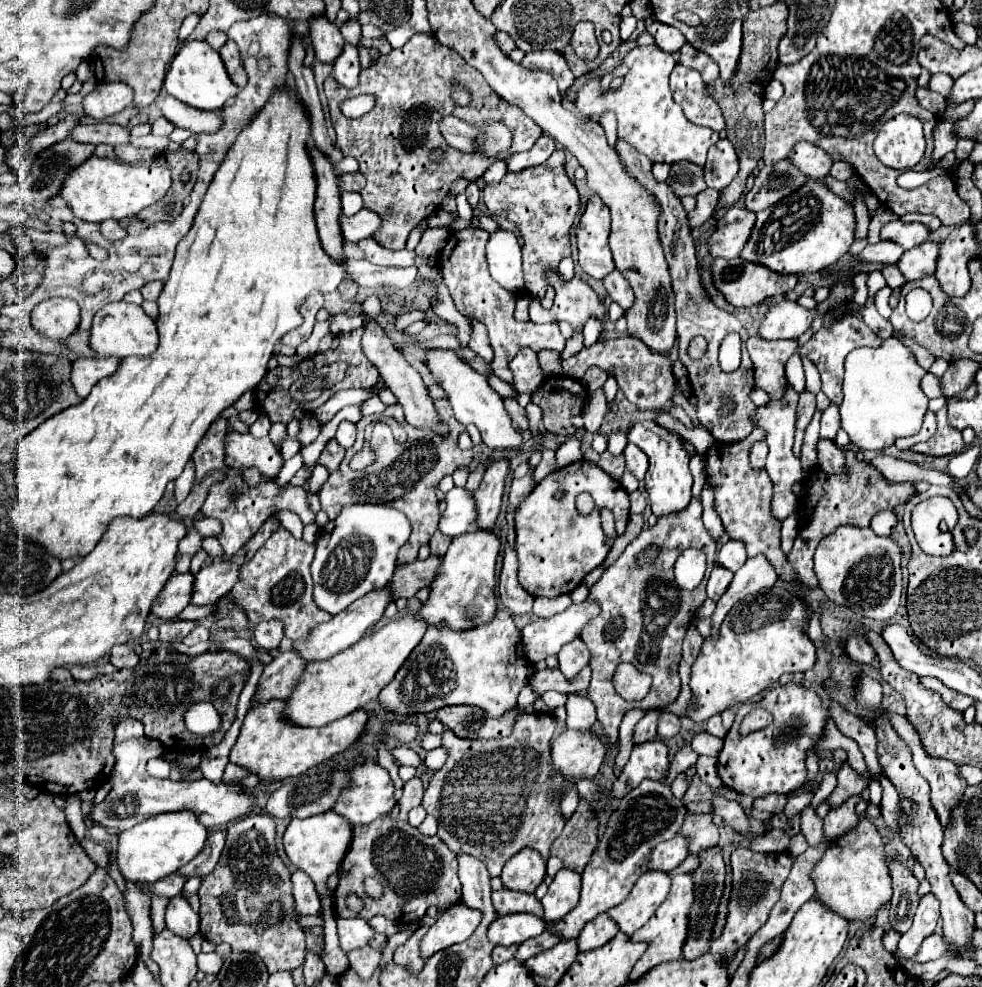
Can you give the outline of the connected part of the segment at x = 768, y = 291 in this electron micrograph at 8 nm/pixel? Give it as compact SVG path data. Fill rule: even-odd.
M717 259L713 265L713 283L715 287L725 295L725 299L729 303L733 303L735 307L749 307L749 305L757 305L761 301L765 301L767 297L775 297L775 295L781 295L781 293L787 293L791 291L799 277L797 275L781 275L781 273L773 273L769 267L765 265L757 265L757 263L751 263L751 261L741 261L739 259Z

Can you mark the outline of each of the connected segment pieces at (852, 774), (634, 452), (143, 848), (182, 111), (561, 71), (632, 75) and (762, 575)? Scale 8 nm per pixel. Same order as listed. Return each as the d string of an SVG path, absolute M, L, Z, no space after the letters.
M847 761L841 765L841 769L837 773L837 779L839 779L839 783L837 783L835 791L829 795L831 809L839 807L849 795L857 795L857 793L861 793L869 785L869 779L861 777Z
M629 443L625 447L625 461L627 461L627 469L635 475L637 481L645 479L645 471L647 471L647 455L633 443Z
M191 811L153 815L119 835L117 863L121 875L125 879L137 881L139 885L159 881L161 877L175 873L179 867L187 865L195 855L199 855L199 851L205 847L207 837L207 827Z
M161 93L155 103L173 125L191 129L193 133L213 133L213 129L219 129L221 125L221 113L193 109L189 105L183 105L175 97L169 97L169 93Z
M531 51L531 53L525 55L523 65L527 69L549 71L555 77L555 81L559 83L561 93L565 93L571 87L573 79L575 79L571 69L567 67L565 57L561 57L561 53L555 53L555 51Z
M657 45L635 47L623 59L621 65L627 67L623 75L623 83L619 89L603 89L603 77L591 77L577 91L573 105L585 117L597 117L605 111L613 111L617 117L617 137L629 143L639 153L647 155L651 161L691 161L697 165L705 165L709 147L719 139L719 133L707 127L697 127L683 115L681 105L677 105L671 97L669 75L675 67L673 55L659 49Z
M763 555L747 559L745 565L739 571L735 571L735 577L729 583L729 589L717 601L717 607L711 615L711 633L707 639L719 637L719 627L721 627L725 615L729 613L729 609L737 601L741 601L749 593L755 593L755 591L775 585L775 581L777 581L777 573L775 573L773 565Z

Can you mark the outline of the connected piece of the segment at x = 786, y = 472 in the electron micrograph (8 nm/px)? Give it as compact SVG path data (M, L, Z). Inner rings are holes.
M787 383L783 389L781 399L777 401L769 401L767 405L755 407L755 411L751 413L751 423L755 429L761 429L765 433L765 441L769 445L769 457L767 457L767 473L775 485L775 493L773 493L773 515L777 519L787 519L795 509L797 509L797 497L791 491L791 487L803 479L803 467L801 461L793 455L791 447L793 447L793 435L795 435L795 413L797 413L797 403L799 403L799 393Z

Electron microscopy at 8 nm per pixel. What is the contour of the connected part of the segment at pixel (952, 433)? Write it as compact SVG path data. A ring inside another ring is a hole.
M947 407L937 411L937 433L925 441L913 445L911 451L919 451L925 455L955 455L965 449L965 443L961 439L961 431L953 429L947 423Z

